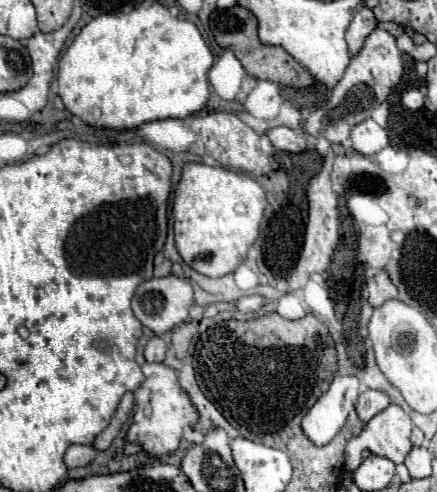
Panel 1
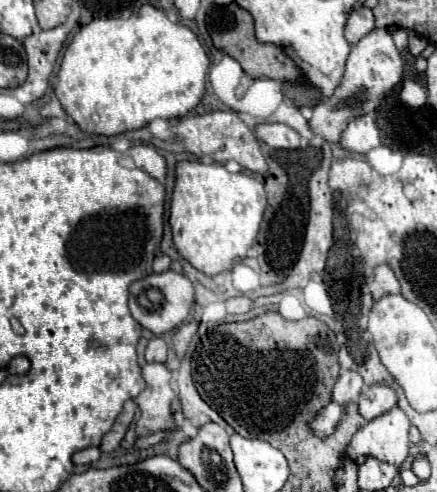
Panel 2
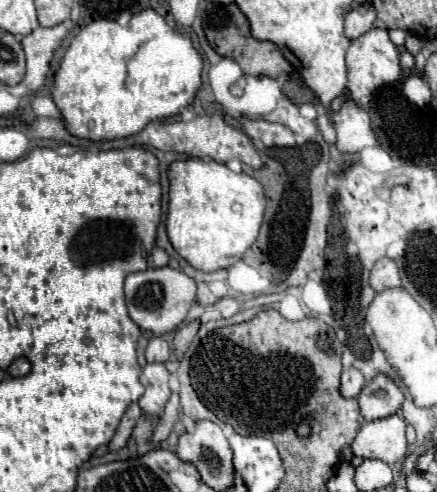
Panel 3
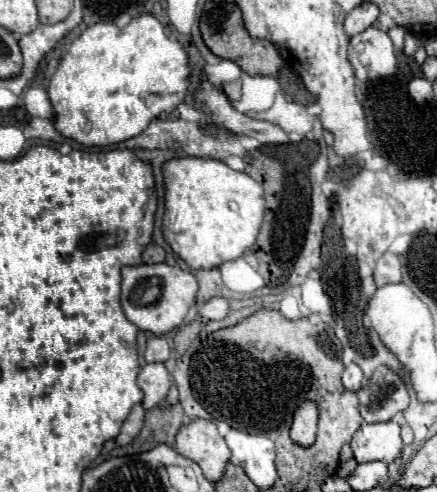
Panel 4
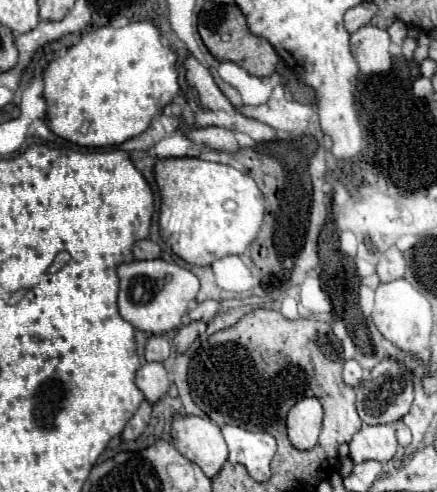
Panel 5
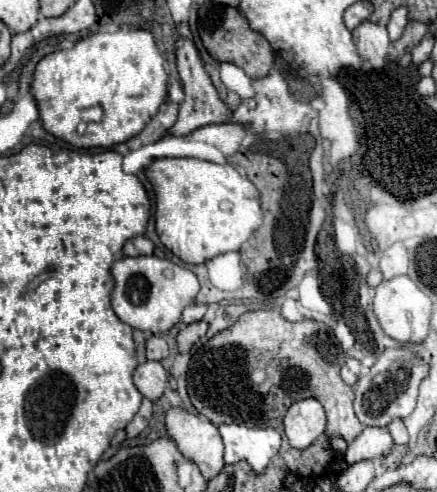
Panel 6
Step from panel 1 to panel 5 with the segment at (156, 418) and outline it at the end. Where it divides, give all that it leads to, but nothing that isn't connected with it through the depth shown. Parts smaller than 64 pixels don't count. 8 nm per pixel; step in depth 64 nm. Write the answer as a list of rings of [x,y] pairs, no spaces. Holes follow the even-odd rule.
[[[146,362],[136,374],[136,386],[144,392],[148,404],[158,402],[170,388],[166,368],[160,362]]]

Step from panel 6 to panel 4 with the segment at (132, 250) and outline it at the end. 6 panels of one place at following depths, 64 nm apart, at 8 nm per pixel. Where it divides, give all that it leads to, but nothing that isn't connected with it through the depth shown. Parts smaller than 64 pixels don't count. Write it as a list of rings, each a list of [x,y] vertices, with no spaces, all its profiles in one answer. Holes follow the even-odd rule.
[[[150,244],[150,246],[144,250],[144,254],[142,254],[142,258],[144,258],[146,264],[164,262],[164,256],[166,256],[166,252],[164,252],[164,248],[160,248],[158,244]]]

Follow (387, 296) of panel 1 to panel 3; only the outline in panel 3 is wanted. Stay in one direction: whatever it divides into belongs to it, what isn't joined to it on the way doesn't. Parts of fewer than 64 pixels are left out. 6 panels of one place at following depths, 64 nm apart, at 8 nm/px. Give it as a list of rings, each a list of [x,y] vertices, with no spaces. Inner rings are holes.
[[[382,258],[380,262],[376,262],[374,268],[370,270],[368,282],[370,282],[374,292],[382,292],[384,288],[400,286],[400,276],[398,276],[396,262],[390,260],[390,258]]]

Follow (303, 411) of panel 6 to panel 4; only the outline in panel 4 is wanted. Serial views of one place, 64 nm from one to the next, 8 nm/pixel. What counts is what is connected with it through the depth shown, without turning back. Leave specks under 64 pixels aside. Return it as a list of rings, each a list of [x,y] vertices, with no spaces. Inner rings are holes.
[[[304,402],[294,412],[294,422],[290,428],[290,438],[300,446],[314,444],[316,438],[316,424],[318,424],[318,408],[314,402]]]

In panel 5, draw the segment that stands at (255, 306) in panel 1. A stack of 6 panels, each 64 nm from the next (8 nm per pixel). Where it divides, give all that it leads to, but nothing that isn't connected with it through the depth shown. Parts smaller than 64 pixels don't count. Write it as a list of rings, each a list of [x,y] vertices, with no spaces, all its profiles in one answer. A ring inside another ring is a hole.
[[[204,300],[204,302],[196,304],[196,306],[188,312],[188,316],[190,316],[190,320],[204,320],[204,322],[208,322],[210,318],[218,316],[220,310],[222,310],[222,304],[220,304],[218,300]]]

